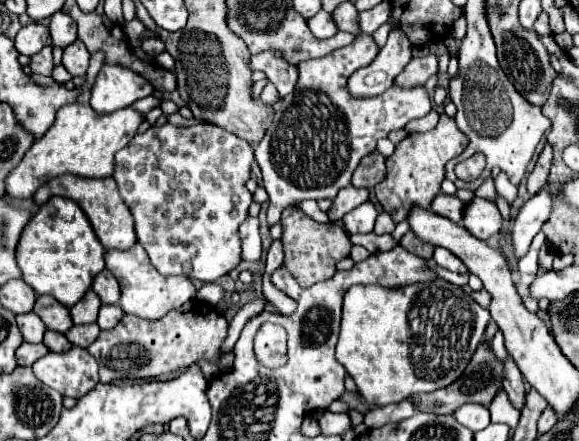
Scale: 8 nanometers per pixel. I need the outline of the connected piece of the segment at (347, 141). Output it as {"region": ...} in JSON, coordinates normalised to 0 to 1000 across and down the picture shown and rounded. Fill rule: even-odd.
{"region":[[[618,77],[604,104],[584,109],[560,132],[515,145],[508,209],[473,240],[459,304],[439,336],[442,367],[453,385],[453,413],[466,444],[459,481],[463,517],[484,499],[484,481],[501,463],[515,463],[528,449],[580,449],[584,431],[604,417],[618,367],[649,340],[656,313],[746,249],[746,227],[732,195],[691,200],[677,190],[656,218],[611,222],[598,195],[601,177],[618,154],[636,150],[649,122],[653,100],[646,86]]]}

